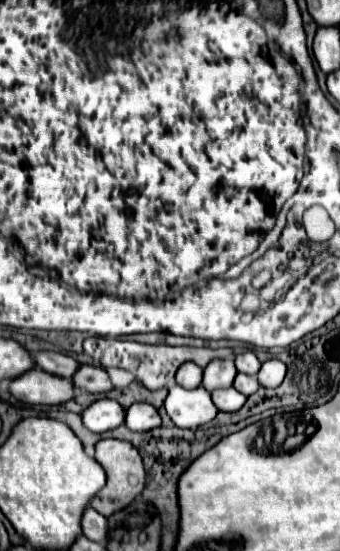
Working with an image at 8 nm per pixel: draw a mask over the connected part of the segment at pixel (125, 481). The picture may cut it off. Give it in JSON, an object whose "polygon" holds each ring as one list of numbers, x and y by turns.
{"polygon":[[102,439,96,443,96,461,104,467,108,481,102,487,102,491,94,497,92,505,98,513,102,513,104,517,110,517,114,511,120,511,122,507,130,505,134,501,134,497,138,497,144,489,144,479,146,479,146,471,144,471,144,463,142,457,138,453,138,449,128,443,128,441,120,441,120,439]]}

